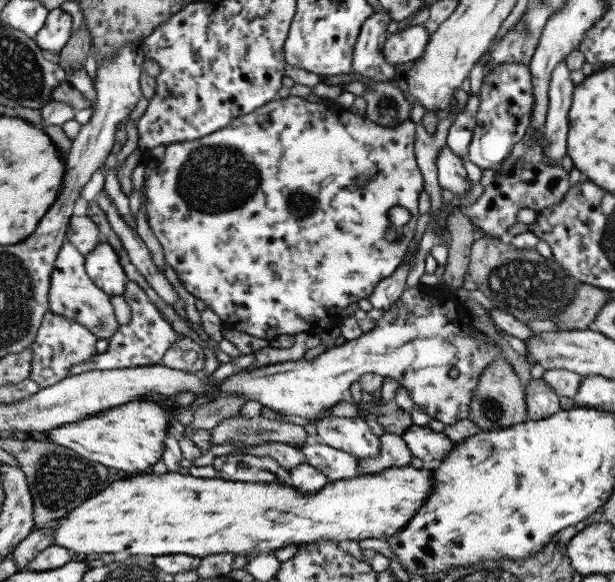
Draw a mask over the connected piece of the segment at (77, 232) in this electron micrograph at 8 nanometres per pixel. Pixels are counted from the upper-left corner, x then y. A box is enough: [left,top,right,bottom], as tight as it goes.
[68,213,104,256]

